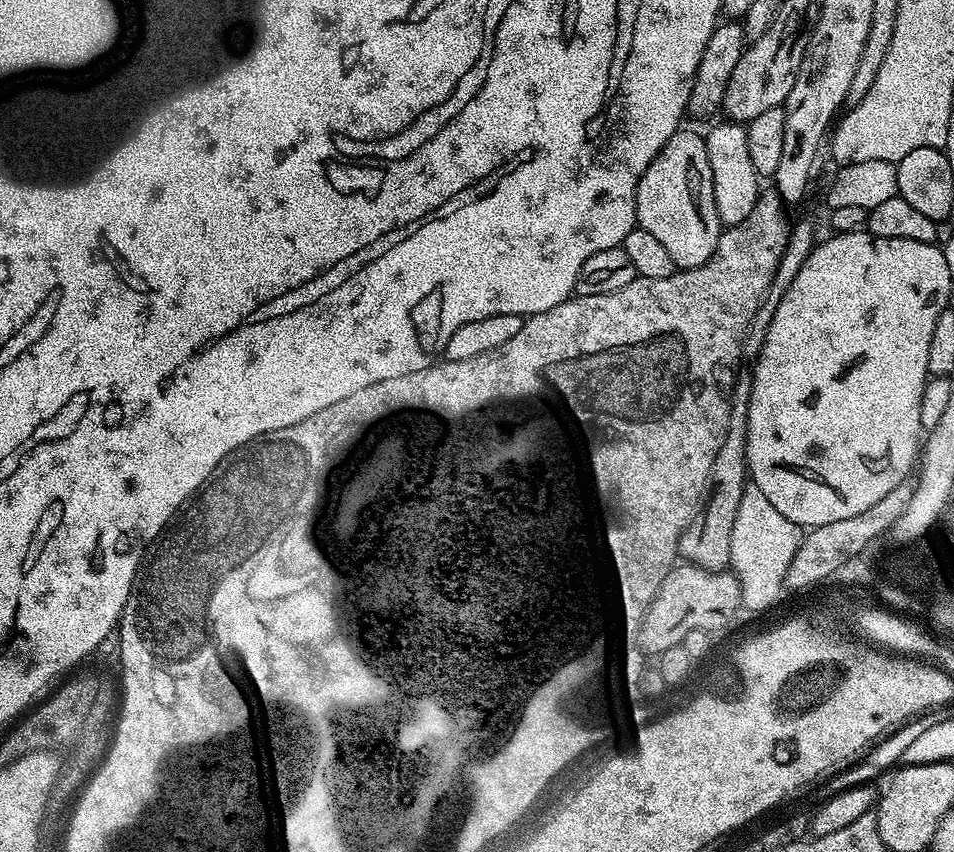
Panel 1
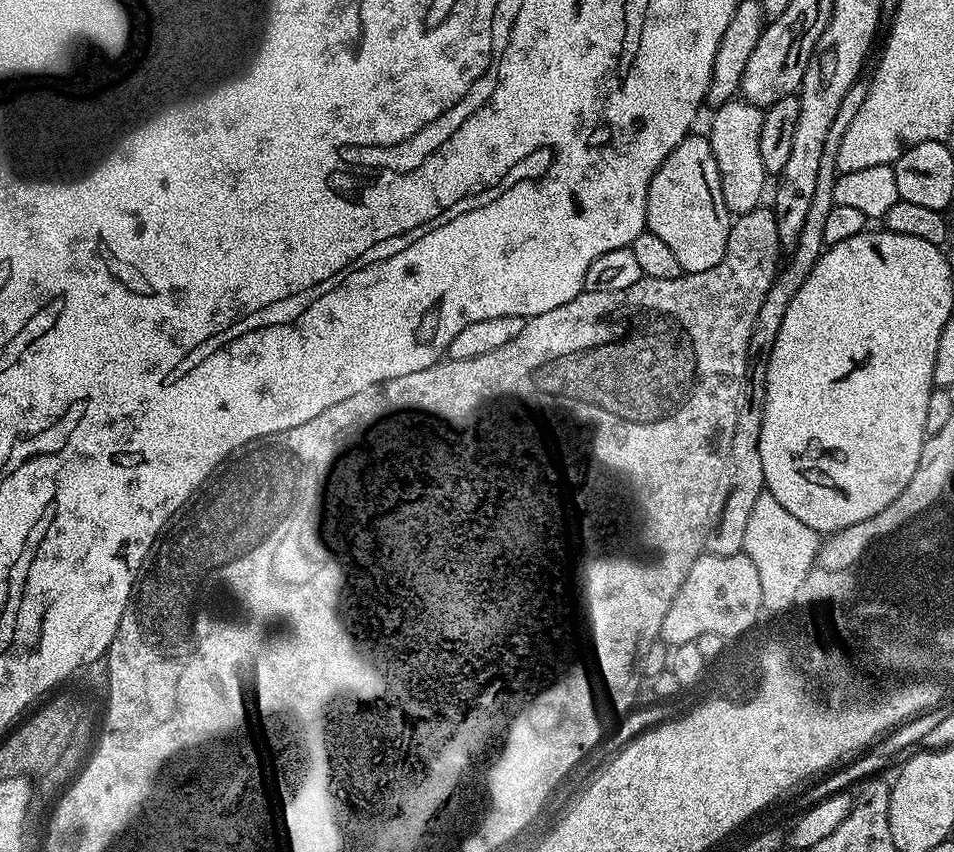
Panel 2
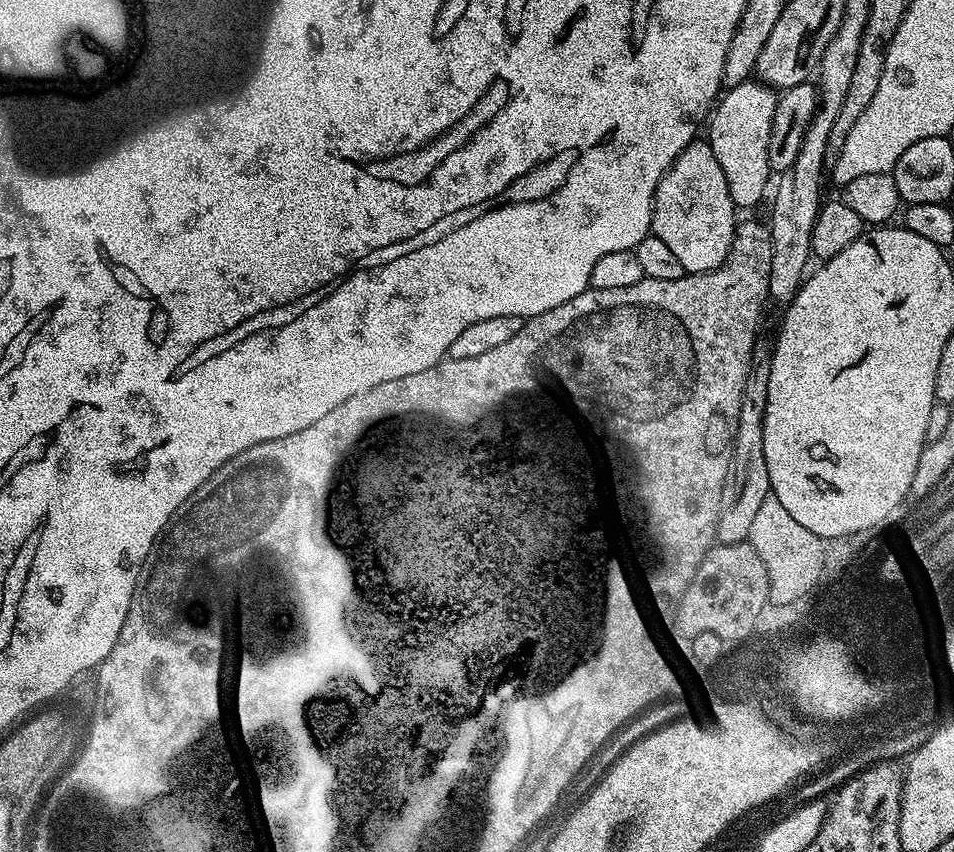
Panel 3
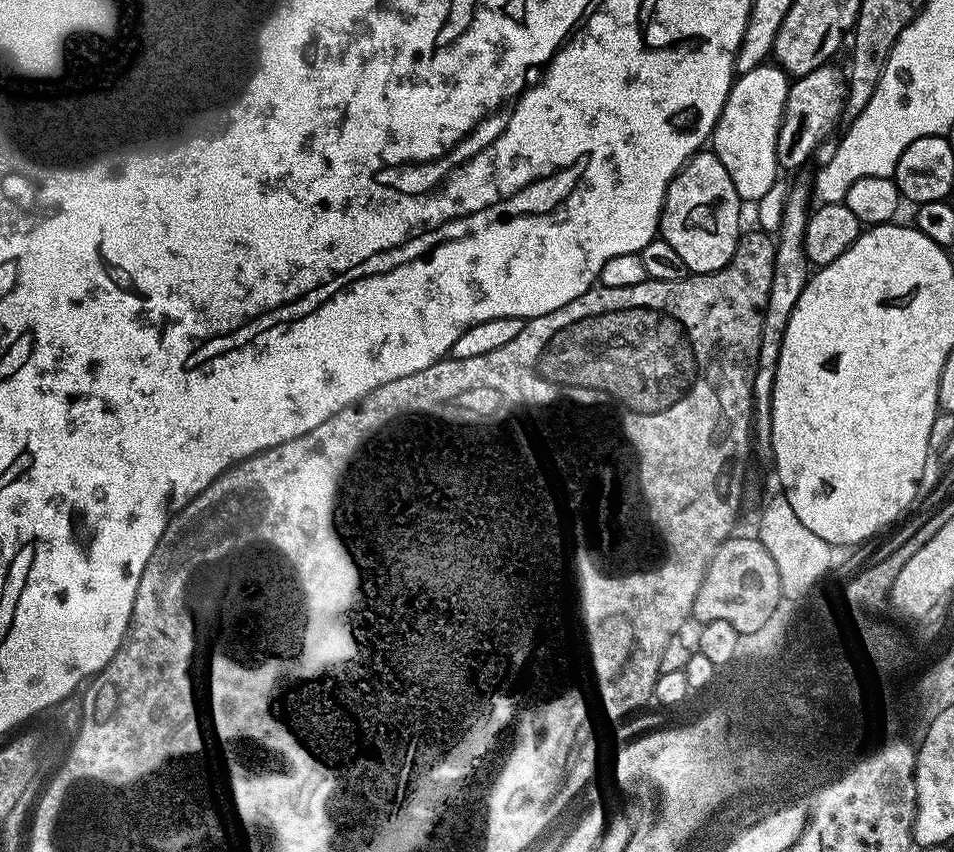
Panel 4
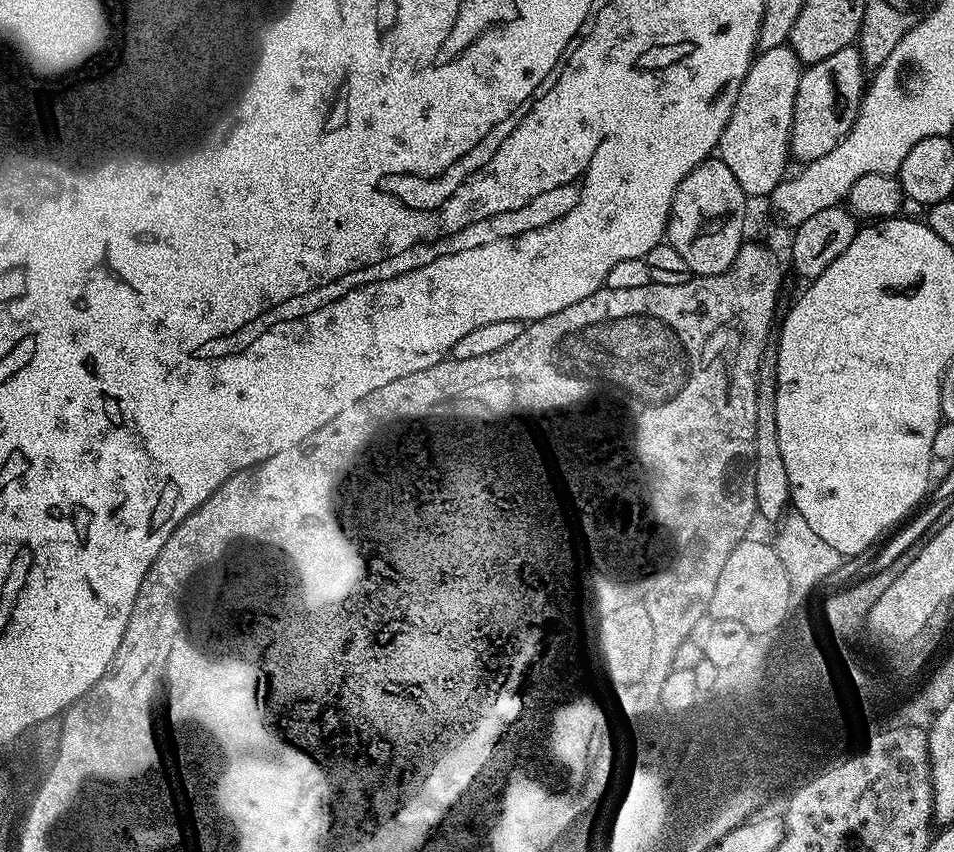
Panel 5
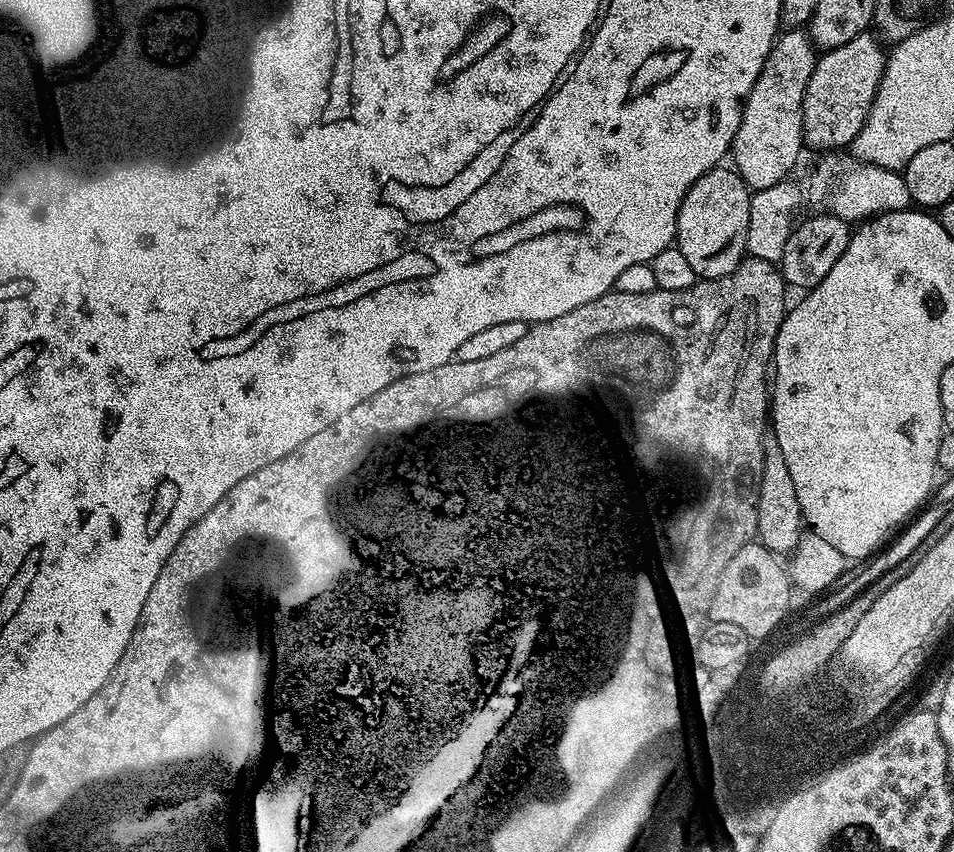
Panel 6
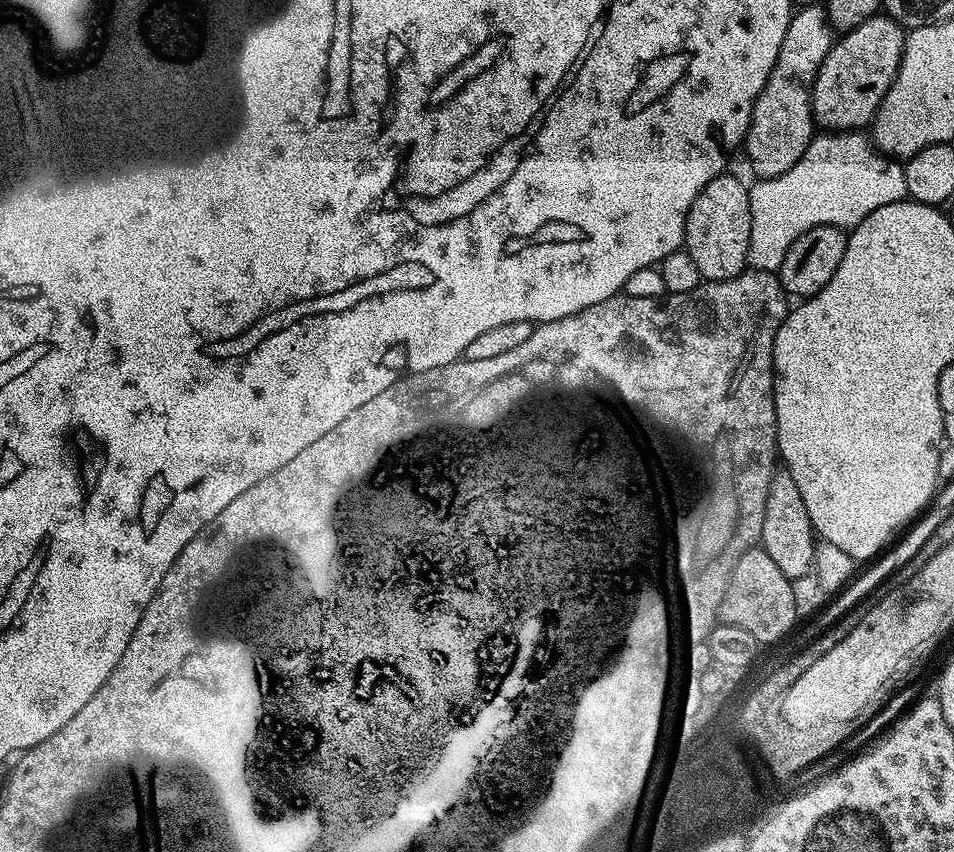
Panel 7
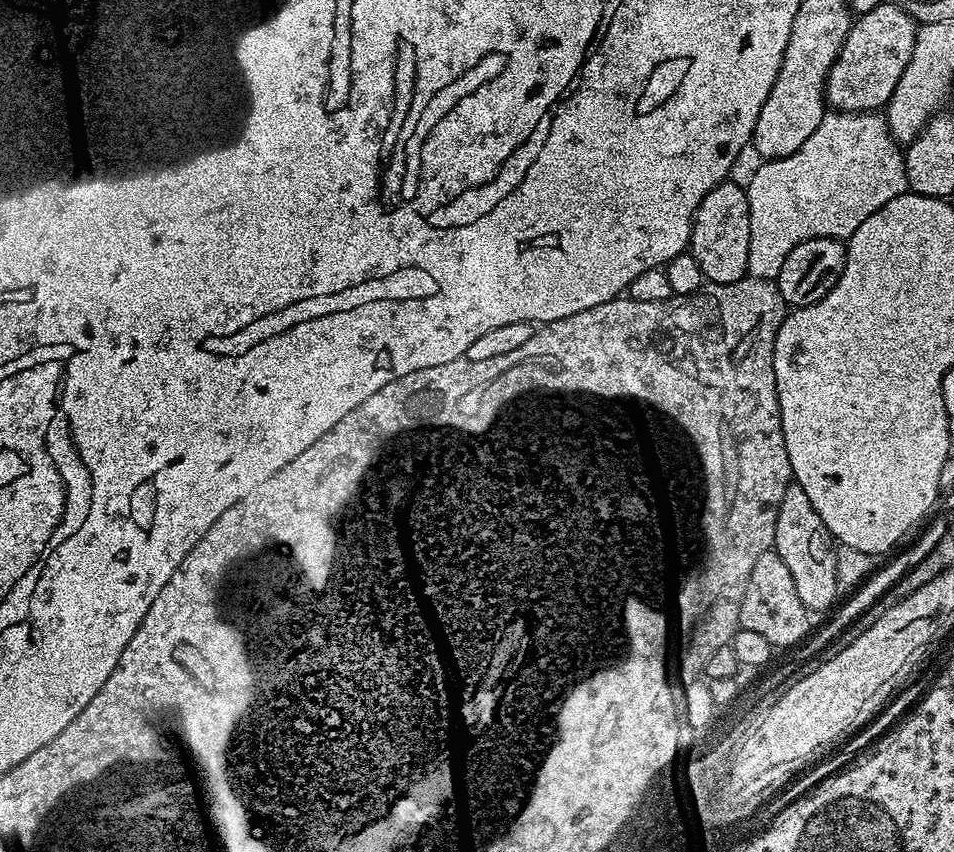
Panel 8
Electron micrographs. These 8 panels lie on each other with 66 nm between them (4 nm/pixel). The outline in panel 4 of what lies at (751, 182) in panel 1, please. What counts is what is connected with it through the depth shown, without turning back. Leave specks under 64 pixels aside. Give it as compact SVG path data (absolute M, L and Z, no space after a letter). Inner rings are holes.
M765 62L754 66L750 74L739 74L732 82L732 93L726 98L726 106L718 118L710 137L711 151L726 166L726 174L730 174L730 182L734 182L734 190L738 190L741 201L755 202L766 194L778 182L778 136L786 110L786 100L790 87L790 77L779 64Z

